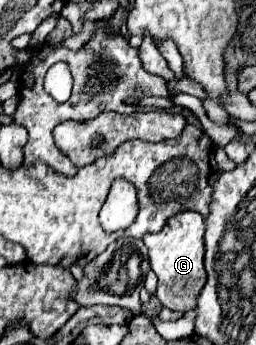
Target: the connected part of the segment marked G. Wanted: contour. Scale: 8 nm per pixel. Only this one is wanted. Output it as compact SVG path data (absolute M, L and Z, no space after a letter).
M180 212L168 220L162 232L146 234L142 240L148 248L150 266L158 276L156 296L170 310L190 312L196 308L196 300L206 284L204 270L204 234L206 224L198 212Z

